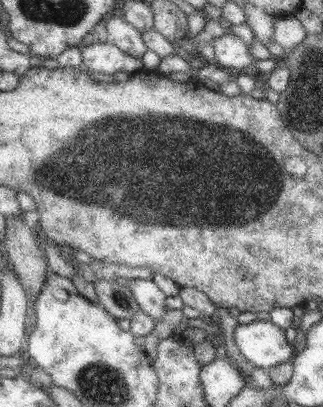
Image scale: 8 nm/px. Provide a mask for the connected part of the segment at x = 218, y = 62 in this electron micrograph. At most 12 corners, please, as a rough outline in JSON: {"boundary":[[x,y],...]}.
{"boundary":[[238,36],[213,39],[217,67],[249,72],[254,58]]}

